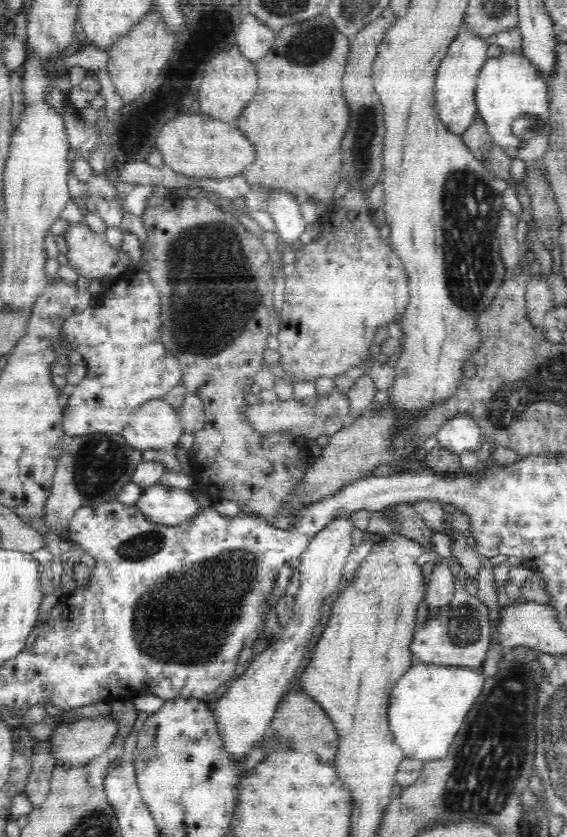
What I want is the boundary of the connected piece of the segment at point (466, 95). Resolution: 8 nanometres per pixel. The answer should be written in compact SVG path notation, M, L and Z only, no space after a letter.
M463 27L458 36L450 43L446 56L439 64L435 78L435 103L440 122L450 132L460 135L472 124L477 114L475 92L478 75L489 59L486 54L488 45L485 39Z

